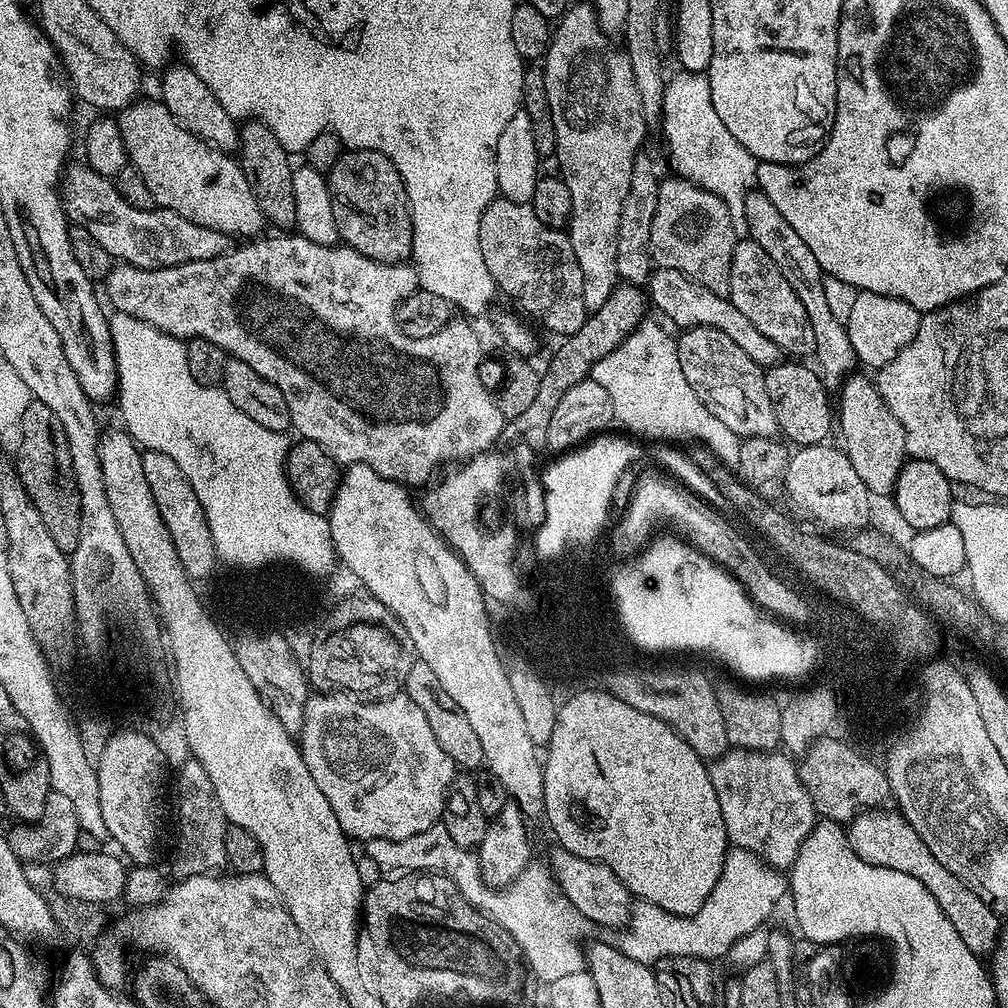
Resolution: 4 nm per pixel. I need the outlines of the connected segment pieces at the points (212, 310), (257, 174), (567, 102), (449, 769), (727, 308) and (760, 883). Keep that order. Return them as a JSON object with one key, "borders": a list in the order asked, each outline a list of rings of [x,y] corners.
{"borders":[[[[299,234],[261,235],[253,239],[245,248],[229,250],[223,256],[215,256],[202,262],[186,262],[173,268],[139,268],[123,262],[113,267],[112,273],[106,278],[108,284],[108,300],[115,311],[130,314],[168,336],[177,337],[185,342],[194,336],[201,336],[219,346],[233,360],[246,362],[246,366],[258,370],[267,380],[272,380],[278,390],[282,390],[286,398],[286,406],[290,406],[292,428],[300,431],[299,435],[310,442],[318,442],[330,454],[337,465],[365,464],[382,478],[392,480],[396,484],[413,486],[424,484],[443,464],[451,460],[464,462],[469,458],[481,455],[493,447],[492,444],[501,439],[505,426],[505,418],[500,409],[497,397],[484,389],[480,381],[480,336],[471,328],[464,318],[449,320],[438,334],[430,338],[406,338],[400,331],[390,334],[384,332],[384,264],[377,260],[358,254],[358,250],[347,246],[322,246],[310,242],[310,238]]],[[[249,118],[239,125],[240,142],[238,145],[238,163],[241,172],[246,174],[246,182],[250,182],[254,198],[262,210],[265,221],[273,224],[276,230],[292,230],[296,226],[296,215],[294,214],[294,182],[292,181],[293,161],[290,162],[290,153],[274,138],[274,134],[262,121]]],[[[573,3],[559,17],[555,25],[548,52],[542,57],[542,71],[546,82],[546,98],[550,102],[550,114],[554,122],[556,151],[554,160],[560,163],[559,171],[570,186],[572,216],[568,219],[568,241],[574,246],[574,258],[582,269],[582,298],[589,313],[597,312],[610,298],[620,280],[618,274],[618,222],[622,218],[622,206],[630,190],[630,174],[634,162],[641,155],[644,135],[650,131],[644,117],[634,70],[623,47],[612,44],[613,37],[602,30],[596,10],[591,3]]],[[[345,691],[320,692],[309,695],[304,711],[304,726],[298,736],[300,757],[306,762],[306,770],[310,770],[310,778],[318,785],[318,790],[330,802],[334,809],[334,818],[338,818],[338,826],[353,841],[367,842],[370,840],[405,840],[414,838],[414,834],[422,834],[422,830],[430,830],[434,825],[441,823],[444,814],[444,799],[448,788],[458,775],[456,763],[438,746],[438,738],[434,738],[434,730],[430,730],[430,722],[426,722],[426,714],[422,714],[421,708],[414,706],[414,702],[406,694],[397,694],[386,697],[385,700],[371,700],[369,698],[357,698]]],[[[657,267],[648,278],[646,295],[651,307],[657,308],[665,316],[665,321],[673,320],[677,329],[710,326],[714,330],[722,330],[726,338],[734,338],[734,342],[738,342],[738,346],[742,346],[742,350],[746,350],[746,354],[750,354],[750,358],[761,368],[767,370],[772,365],[781,363],[782,353],[779,346],[770,342],[770,338],[766,338],[766,334],[762,334],[758,326],[754,326],[754,322],[750,322],[750,318],[746,318],[746,314],[738,310],[738,306],[734,306],[727,296],[714,294],[714,290],[702,286],[697,280],[691,280],[686,274]]],[[[729,847],[724,859],[724,869],[718,878],[718,886],[710,892],[710,898],[693,916],[679,916],[650,902],[633,903],[632,915],[626,927],[619,933],[618,947],[634,962],[655,966],[659,960],[671,956],[693,956],[709,962],[727,957],[732,946],[751,931],[763,929],[771,918],[780,899],[790,892],[790,880],[781,869],[769,868],[768,863],[745,848]]]]}

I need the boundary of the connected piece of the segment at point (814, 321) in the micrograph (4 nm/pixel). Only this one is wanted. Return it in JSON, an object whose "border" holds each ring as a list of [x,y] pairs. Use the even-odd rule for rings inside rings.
{"border":[[[759,190],[749,192],[746,198],[746,222],[748,236],[754,242],[758,242],[758,246],[762,246],[766,254],[770,254],[774,266],[778,266],[786,282],[794,286],[794,294],[798,294],[802,306],[806,306],[806,314],[810,318],[810,330],[814,330],[816,343],[814,364],[823,379],[824,387],[829,390],[839,389],[845,379],[857,371],[858,361],[854,346],[850,344],[850,334],[845,321],[834,318],[834,313],[830,310],[824,285],[826,274],[818,266],[818,258],[814,258],[810,246],[802,242],[794,226],[790,226],[790,222],[782,218],[782,214],[774,207],[774,202],[770,202],[770,198],[766,198],[764,192]]]}

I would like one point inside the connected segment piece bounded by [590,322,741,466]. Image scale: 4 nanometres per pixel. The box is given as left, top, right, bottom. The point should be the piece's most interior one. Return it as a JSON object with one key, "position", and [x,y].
{"position":[643,375]}

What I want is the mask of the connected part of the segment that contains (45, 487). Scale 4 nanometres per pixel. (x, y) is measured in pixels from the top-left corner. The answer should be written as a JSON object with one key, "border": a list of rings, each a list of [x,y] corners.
{"border":[[[33,398],[22,414],[18,439],[20,449],[16,452],[14,467],[20,473],[22,486],[26,494],[30,494],[38,514],[42,514],[42,522],[46,522],[54,546],[70,554],[78,546],[80,537],[80,491],[72,469],[66,430],[62,430],[62,422],[58,422],[58,414],[54,414],[50,406],[42,406],[42,402]]]}

